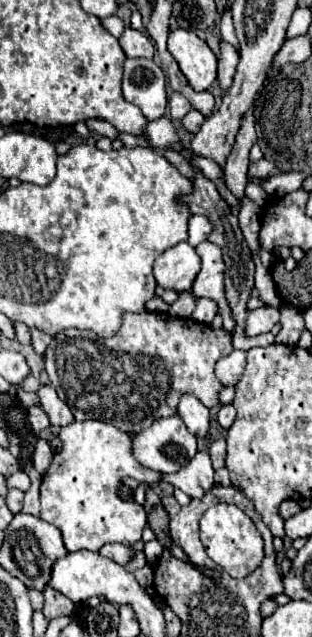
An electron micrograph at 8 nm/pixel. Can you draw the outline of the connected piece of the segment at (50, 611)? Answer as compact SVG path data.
M47 587L45 589L45 607L43 607L43 615L47 621L51 621L53 617L59 617L59 615L71 615L73 613L73 603L57 593L55 589Z

